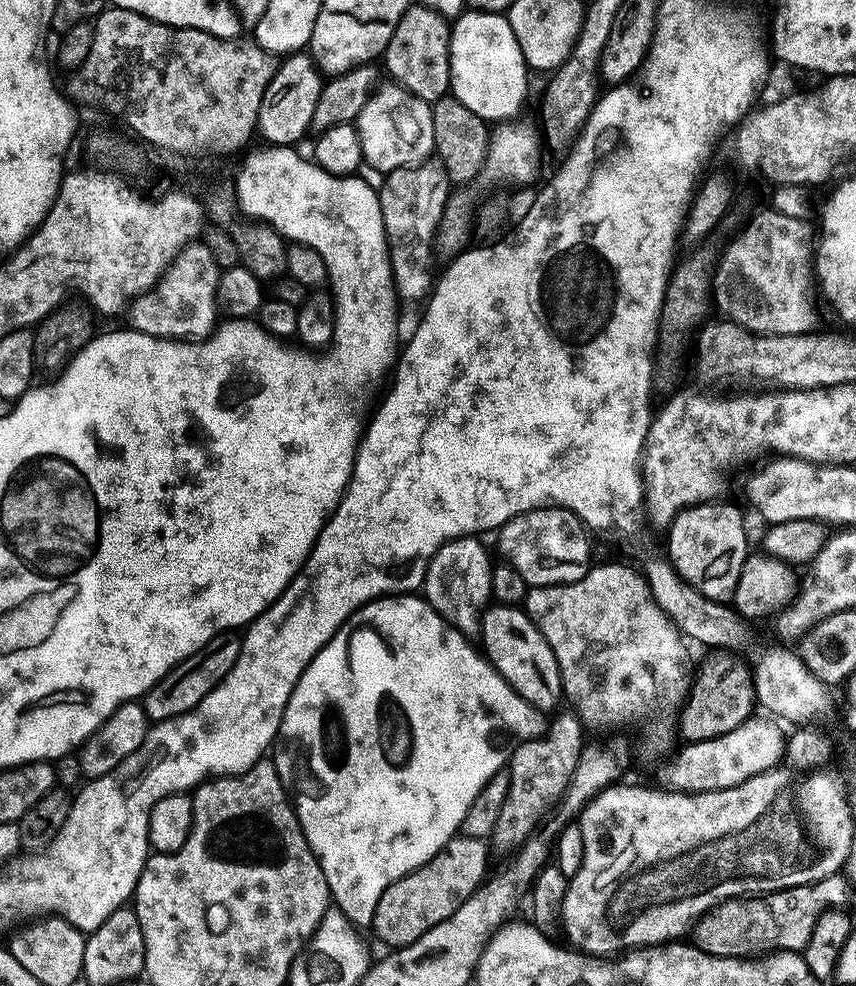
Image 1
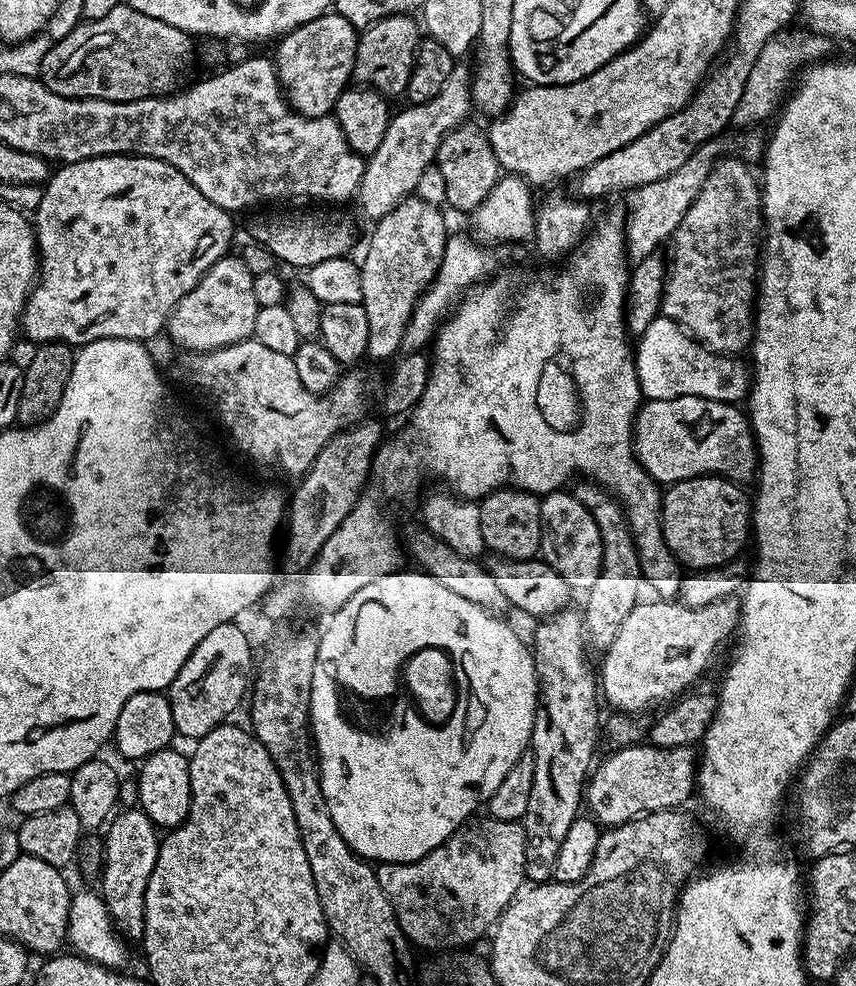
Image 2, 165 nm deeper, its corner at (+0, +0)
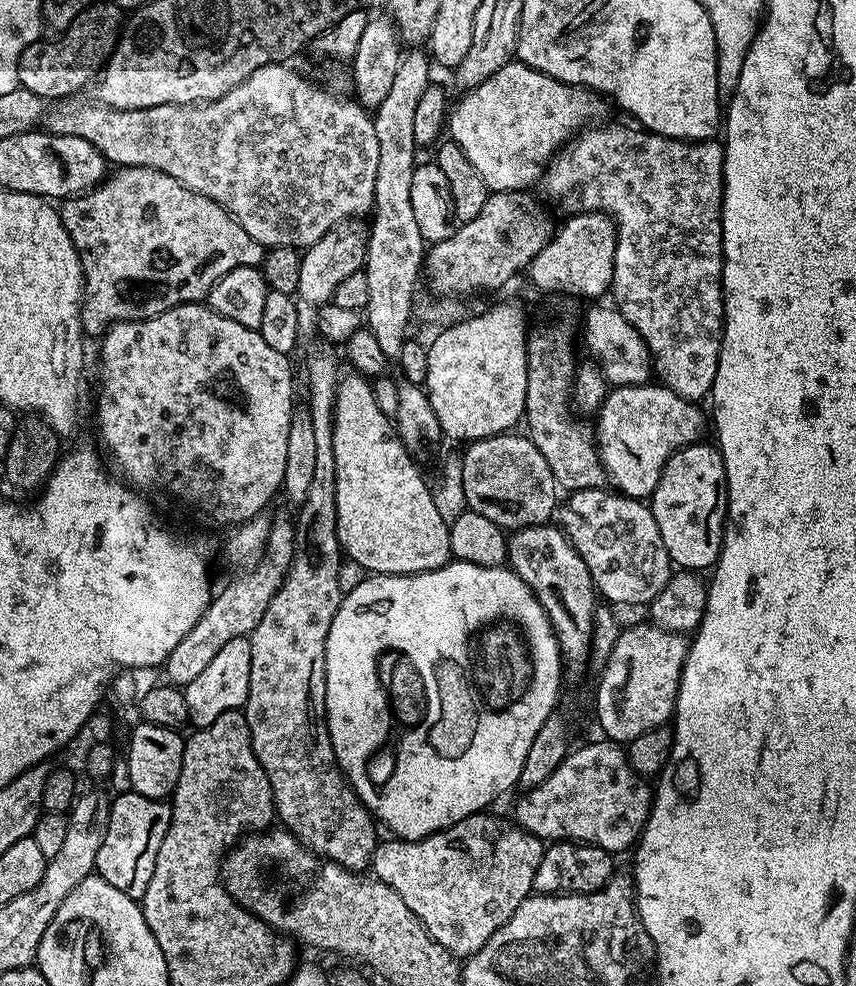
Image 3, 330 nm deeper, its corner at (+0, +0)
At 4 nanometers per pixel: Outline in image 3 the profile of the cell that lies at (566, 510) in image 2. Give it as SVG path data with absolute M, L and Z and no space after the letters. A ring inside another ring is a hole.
M587 488L571 493L569 500L559 505L559 527L567 536L569 543L586 564L586 570L592 575L593 585L601 597L604 596L609 605L641 604L647 606L666 586L670 575L670 561L662 546L662 534L658 534L658 522L654 522L654 514L647 503L630 496L621 496L615 490L603 488Z

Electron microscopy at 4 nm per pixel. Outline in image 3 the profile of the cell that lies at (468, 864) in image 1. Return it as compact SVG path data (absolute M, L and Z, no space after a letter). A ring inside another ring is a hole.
M487 811L477 812L475 816L462 818L456 824L421 840L381 839L372 855L371 875L393 888L402 902L414 910L429 934L457 958L467 958L482 950L482 946L490 942L492 935L507 922L514 910L518 910L520 903L528 899L533 891L538 862L542 862L546 847L545 841L511 819L499 820L488 815Z

